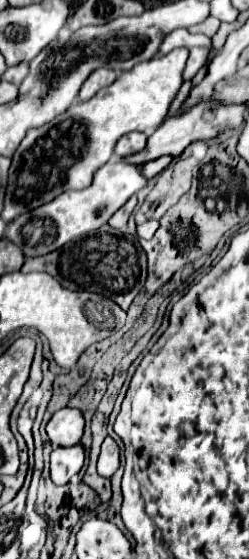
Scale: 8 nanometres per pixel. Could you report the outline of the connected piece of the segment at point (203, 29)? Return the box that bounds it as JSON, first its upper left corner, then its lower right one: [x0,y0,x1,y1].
[189,18,221,36]

